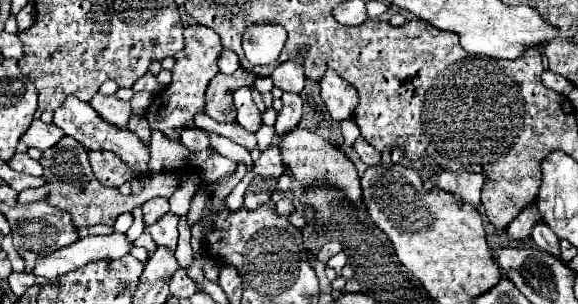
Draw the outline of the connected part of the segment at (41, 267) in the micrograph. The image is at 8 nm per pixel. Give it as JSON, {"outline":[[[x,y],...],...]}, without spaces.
{"outline":[[[113,232],[109,236],[87,236],[71,246],[65,246],[61,252],[53,252],[45,258],[39,258],[35,262],[33,274],[43,276],[47,280],[55,280],[61,274],[67,274],[69,270],[77,270],[93,260],[103,258],[123,258],[133,248],[133,242],[127,238],[127,234]]]}

